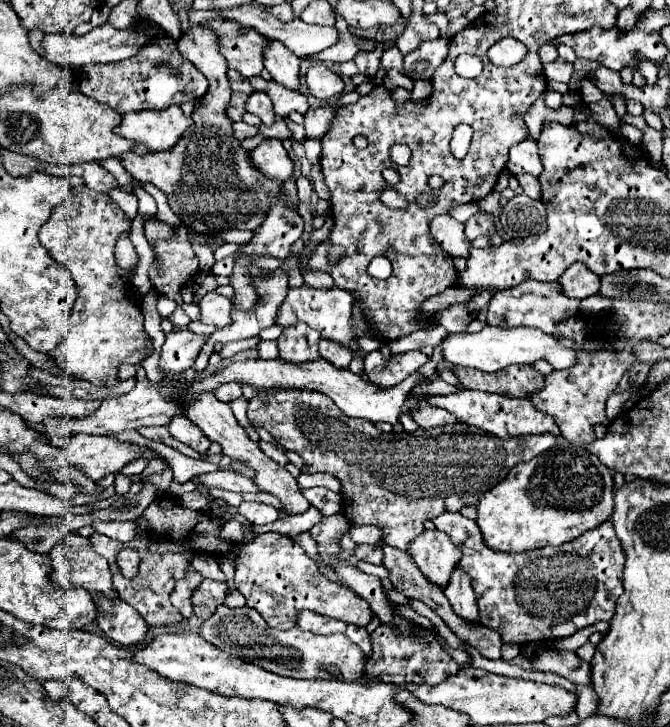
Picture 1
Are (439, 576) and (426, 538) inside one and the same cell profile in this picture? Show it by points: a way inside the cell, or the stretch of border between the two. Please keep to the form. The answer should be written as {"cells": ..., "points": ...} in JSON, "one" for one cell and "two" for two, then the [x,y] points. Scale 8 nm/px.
{"cells":"one","points":[[432,558]]}

